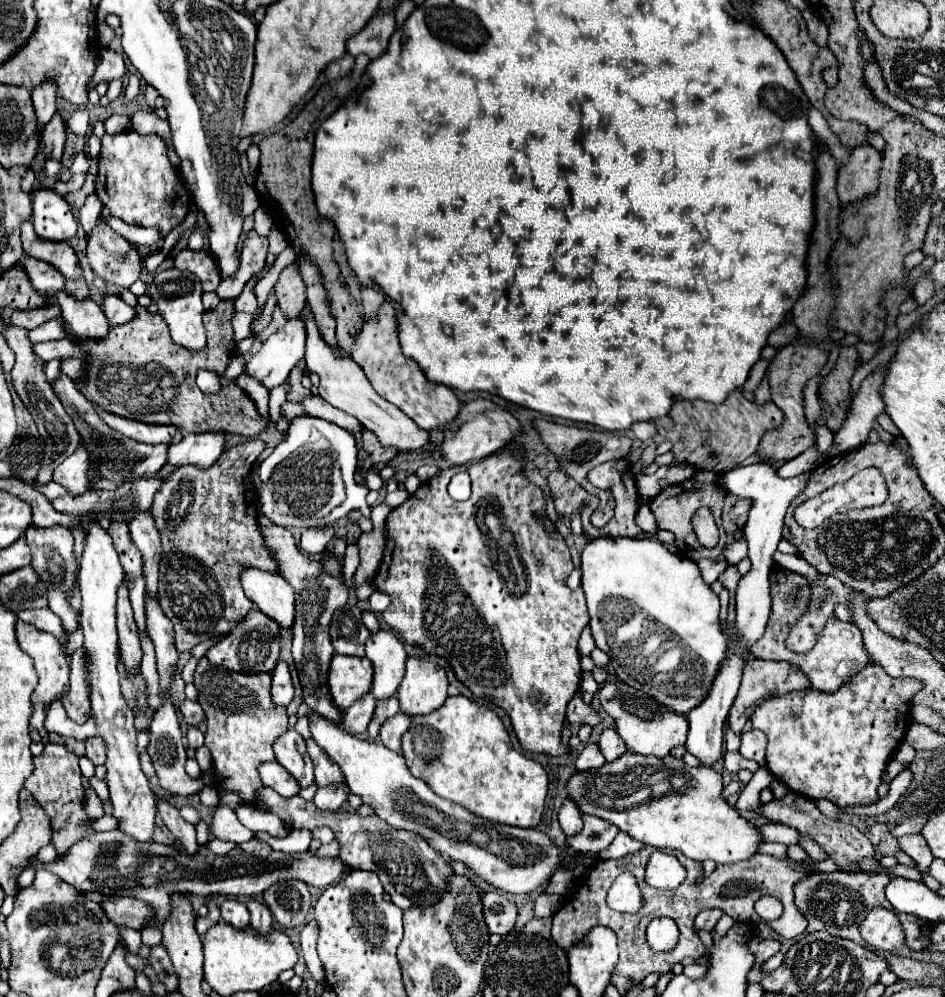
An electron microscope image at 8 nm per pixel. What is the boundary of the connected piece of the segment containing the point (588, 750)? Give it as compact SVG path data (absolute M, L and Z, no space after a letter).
M587 743L585 749L579 753L579 757L577 757L577 761L575 761L577 769L583 769L583 771L587 771L587 769L597 769L597 767L601 767L603 763L605 763L605 757L603 757L603 753L597 749L597 743Z

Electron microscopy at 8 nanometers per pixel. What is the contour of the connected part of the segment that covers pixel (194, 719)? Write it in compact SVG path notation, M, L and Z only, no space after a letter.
M185 699L185 701L179 705L179 711L181 711L185 723L189 723L189 725L193 725L193 727L197 727L197 723L205 719L201 705L195 703L195 701L189 701L189 699Z

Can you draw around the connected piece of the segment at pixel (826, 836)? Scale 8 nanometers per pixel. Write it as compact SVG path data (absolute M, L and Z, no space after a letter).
M789 791L783 799L771 799L769 803L761 803L761 805L757 805L755 813L767 817L767 819L773 821L773 823L783 823L783 825L793 827L793 829L797 829L799 833L811 837L815 843L819 843L819 847L821 847L823 851L827 851L827 853L831 855L831 859L833 859L843 871L853 871L857 859L861 859L861 857L873 857L873 855L875 855L871 841L869 841L857 827L853 827L851 823L845 823L845 821L841 821L841 819L829 819L829 817L825 817L825 815L815 807L815 801L813 801L813 799L807 799L807 797L799 795L799 793Z

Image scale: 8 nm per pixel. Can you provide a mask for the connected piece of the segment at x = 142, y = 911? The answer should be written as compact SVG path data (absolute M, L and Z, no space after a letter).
M109 897L101 901L101 907L105 909L109 921L113 921L117 927L139 929L145 921L155 917L155 911L147 903L133 897Z

